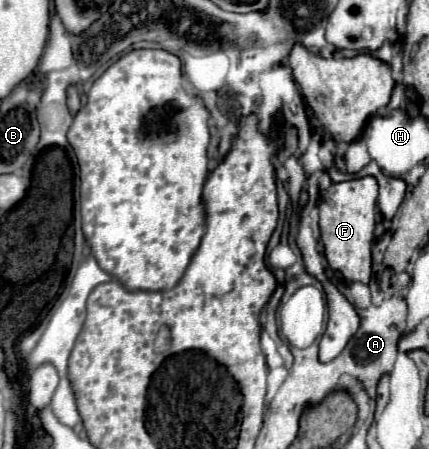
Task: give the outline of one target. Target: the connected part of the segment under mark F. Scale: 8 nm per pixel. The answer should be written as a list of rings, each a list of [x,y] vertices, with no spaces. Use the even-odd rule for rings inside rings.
[[[374,176],[354,178],[346,182],[332,182],[328,188],[328,200],[318,202],[320,210],[320,238],[328,264],[338,270],[350,282],[368,284],[372,278],[370,250],[375,240],[378,184]]]

